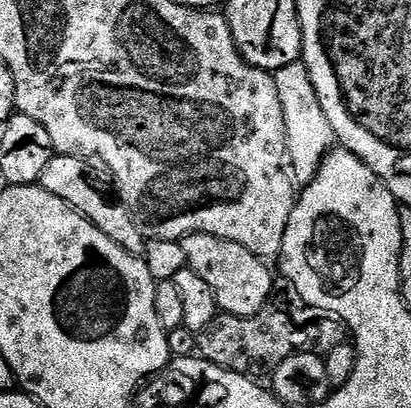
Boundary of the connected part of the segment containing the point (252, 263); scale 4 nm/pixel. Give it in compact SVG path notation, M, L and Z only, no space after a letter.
M196 233L184 236L180 242L184 249L186 266L204 277L208 289L212 289L216 297L219 312L252 317L271 302L274 275L270 272L271 264L267 260L248 253L248 249L244 249L244 245L236 245L236 241L228 241L215 235Z

